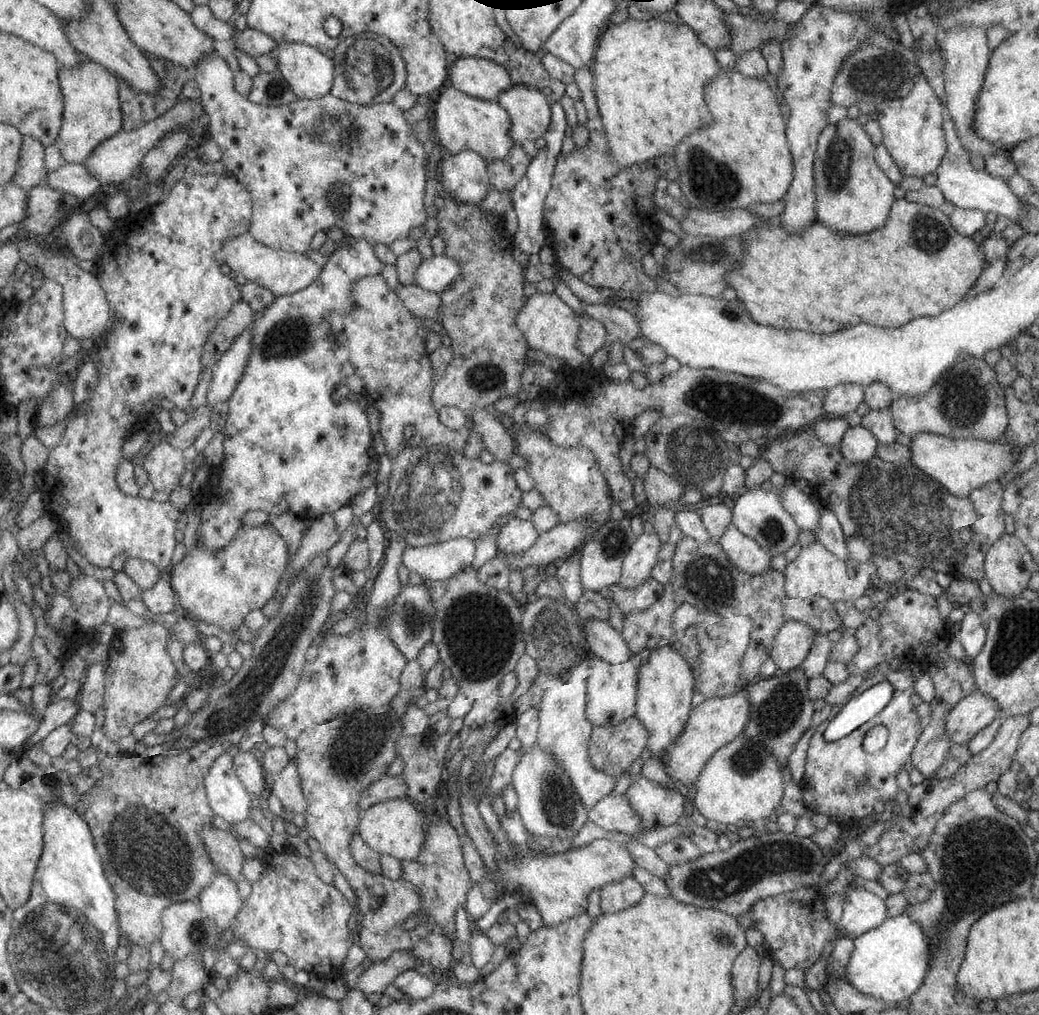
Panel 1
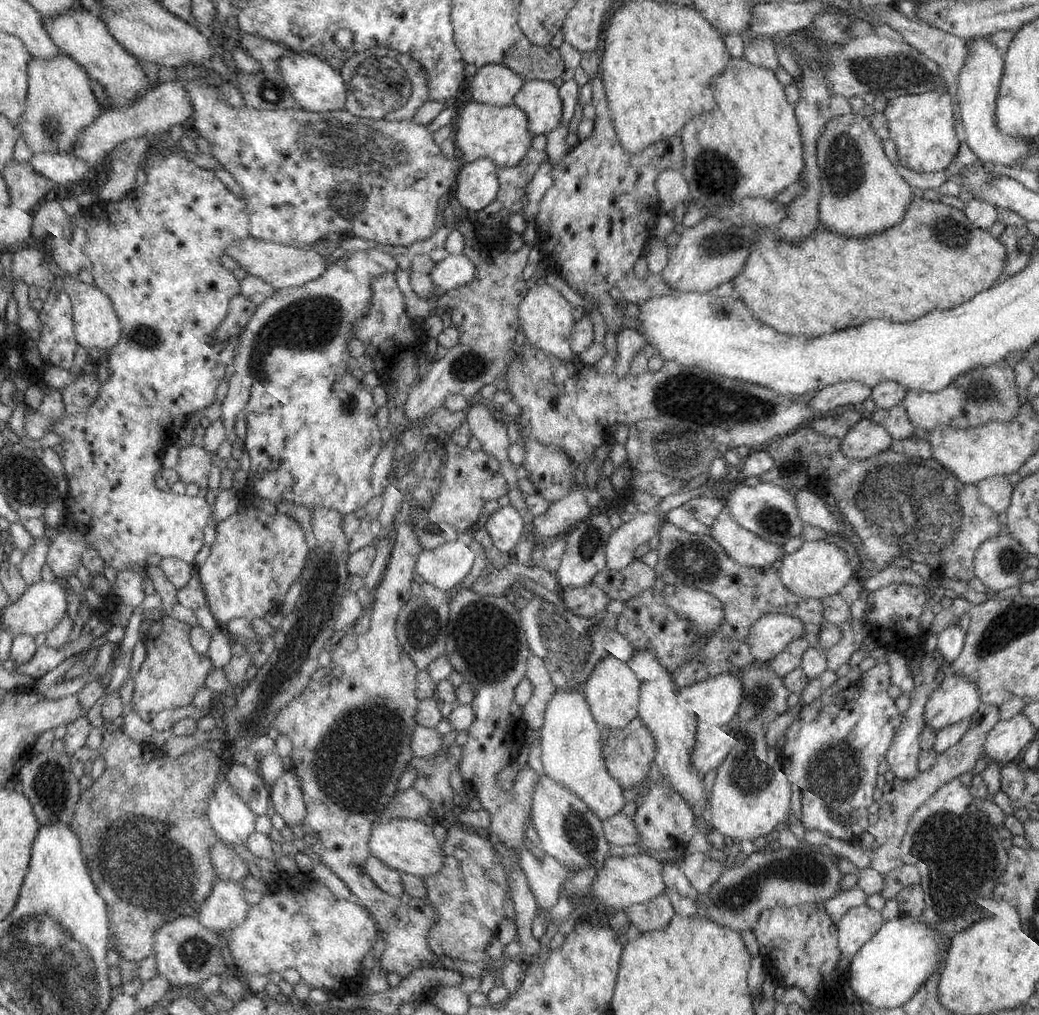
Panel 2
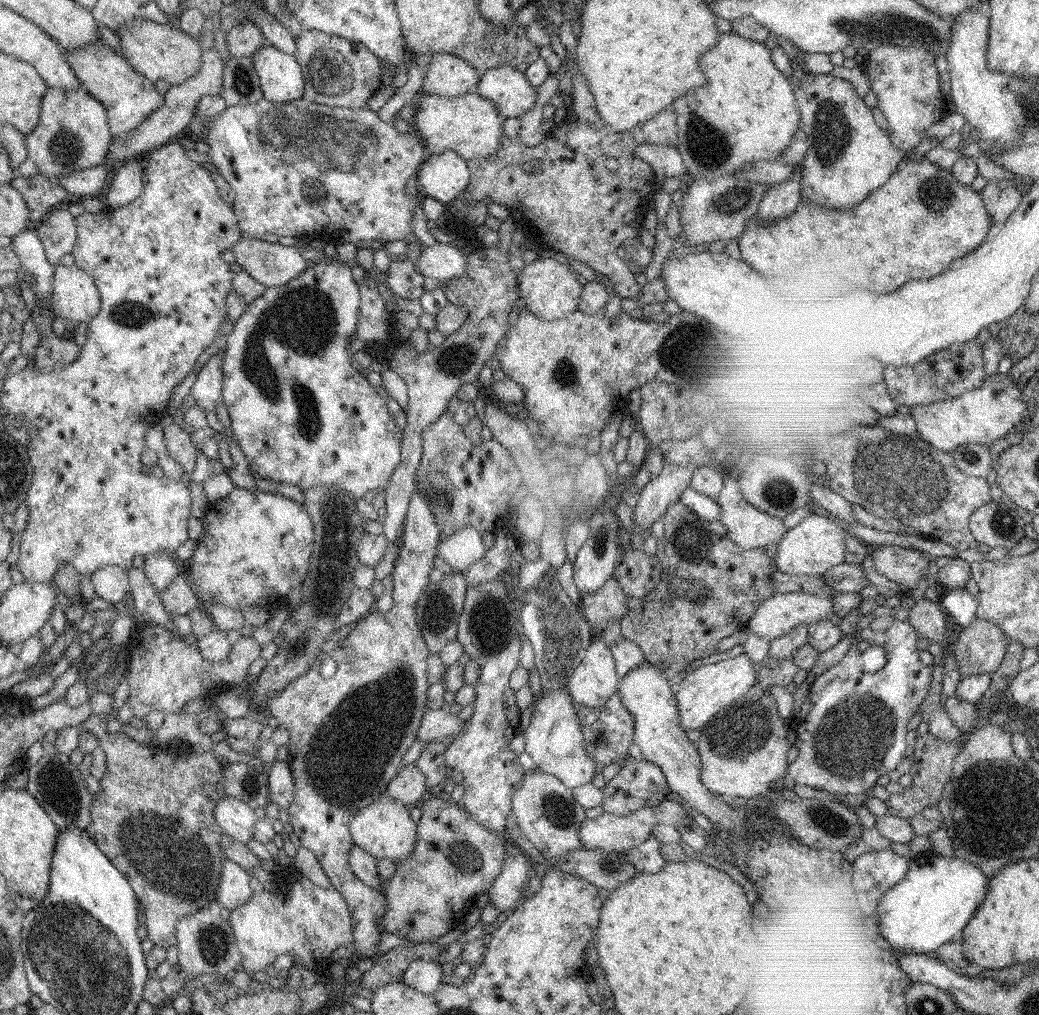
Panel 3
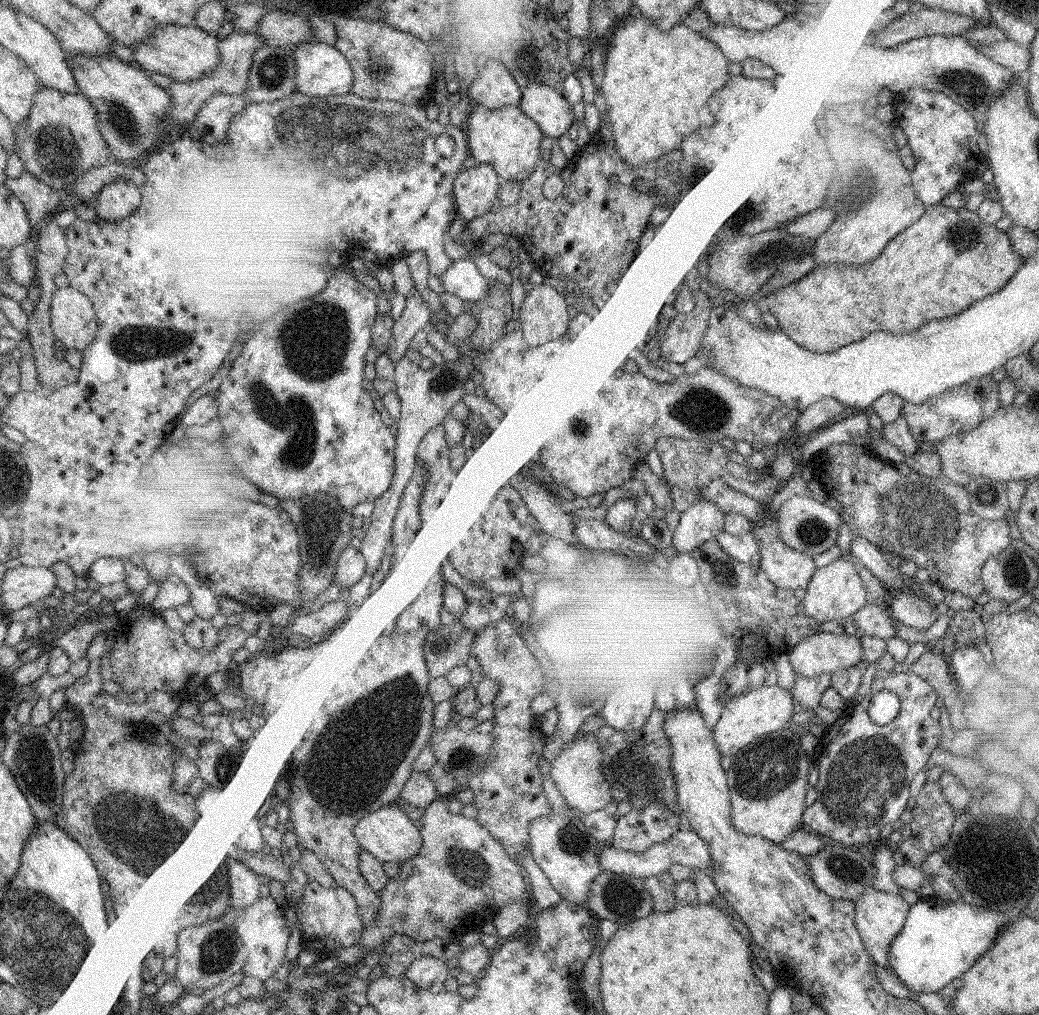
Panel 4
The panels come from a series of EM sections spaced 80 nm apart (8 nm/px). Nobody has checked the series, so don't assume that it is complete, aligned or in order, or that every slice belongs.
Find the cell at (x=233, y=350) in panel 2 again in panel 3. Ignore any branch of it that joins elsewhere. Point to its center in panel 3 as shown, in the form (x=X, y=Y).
(x=209, y=389)

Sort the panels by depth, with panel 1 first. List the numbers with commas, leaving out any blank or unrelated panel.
1, 2, 3, 4

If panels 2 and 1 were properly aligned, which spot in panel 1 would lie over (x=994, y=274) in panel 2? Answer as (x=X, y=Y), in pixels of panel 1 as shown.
(x=977, y=281)

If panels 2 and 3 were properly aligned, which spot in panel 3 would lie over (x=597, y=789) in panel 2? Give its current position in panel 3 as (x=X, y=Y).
(x=576, y=761)

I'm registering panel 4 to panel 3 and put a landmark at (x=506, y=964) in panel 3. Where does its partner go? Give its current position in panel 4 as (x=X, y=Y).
(x=510, y=979)

